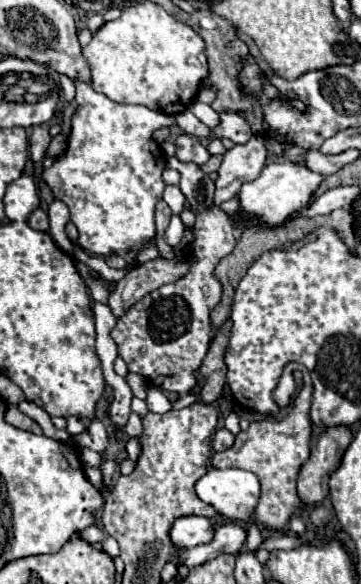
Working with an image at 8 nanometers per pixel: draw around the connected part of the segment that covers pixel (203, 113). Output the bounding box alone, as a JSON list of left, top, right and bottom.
[189,99,219,129]

